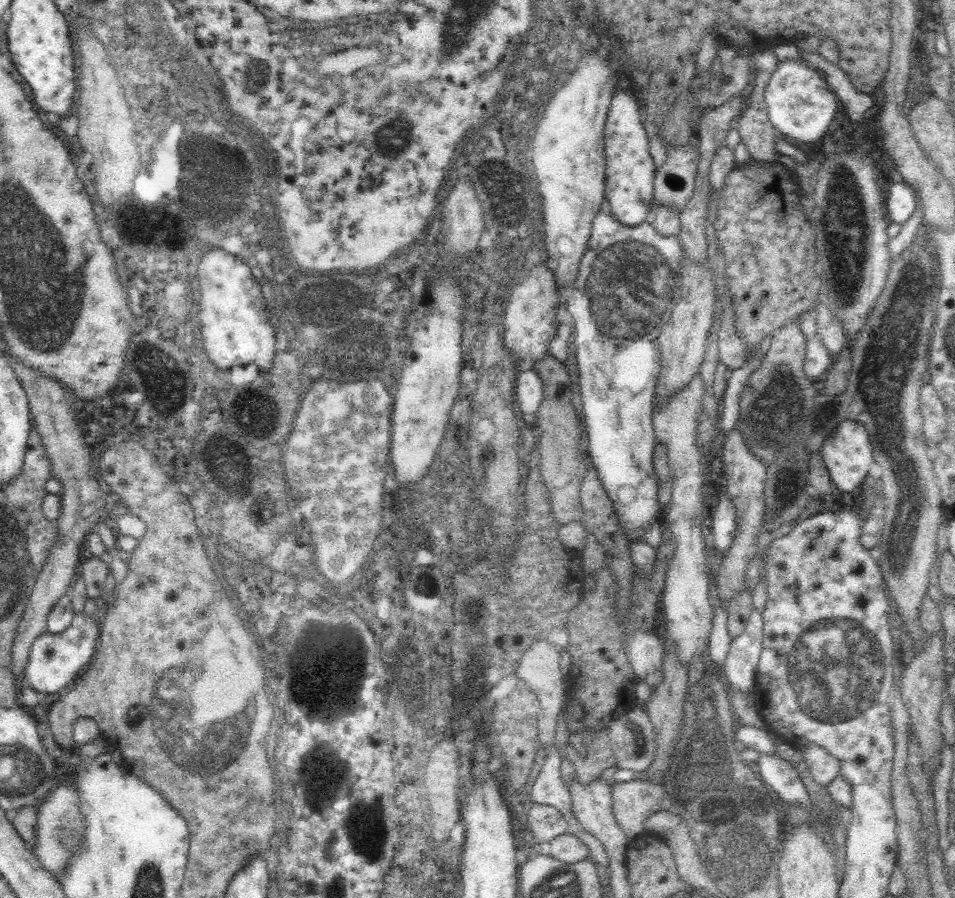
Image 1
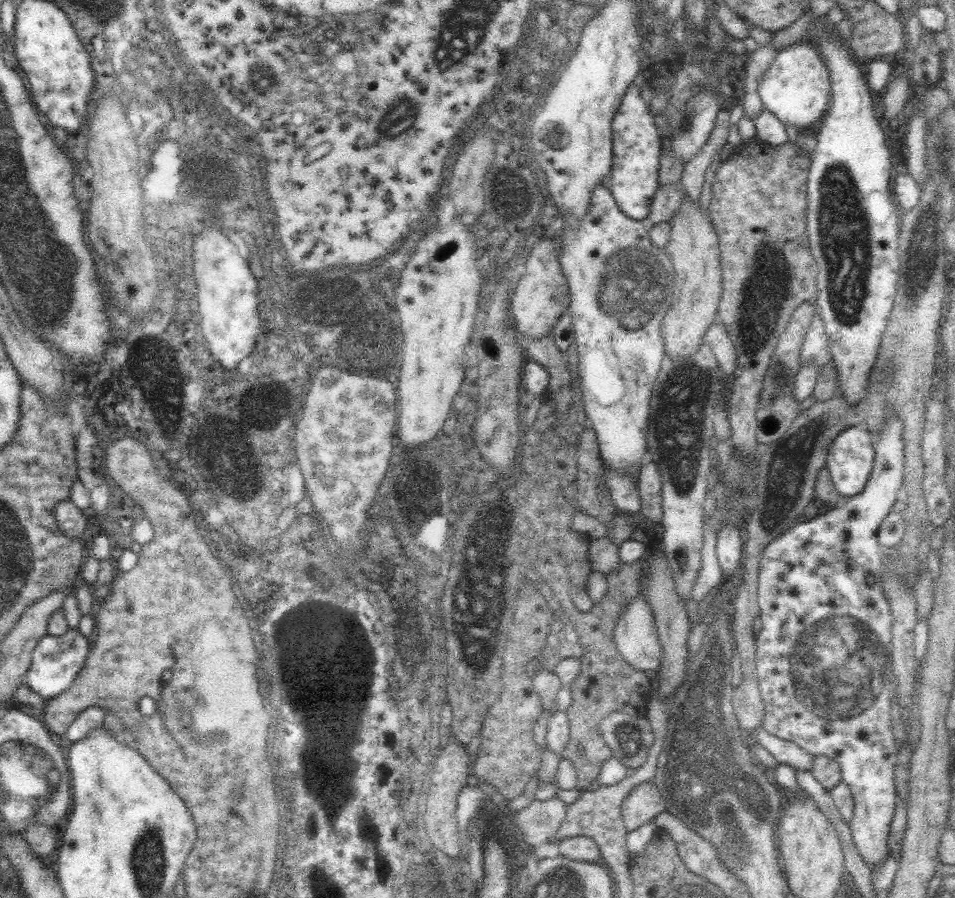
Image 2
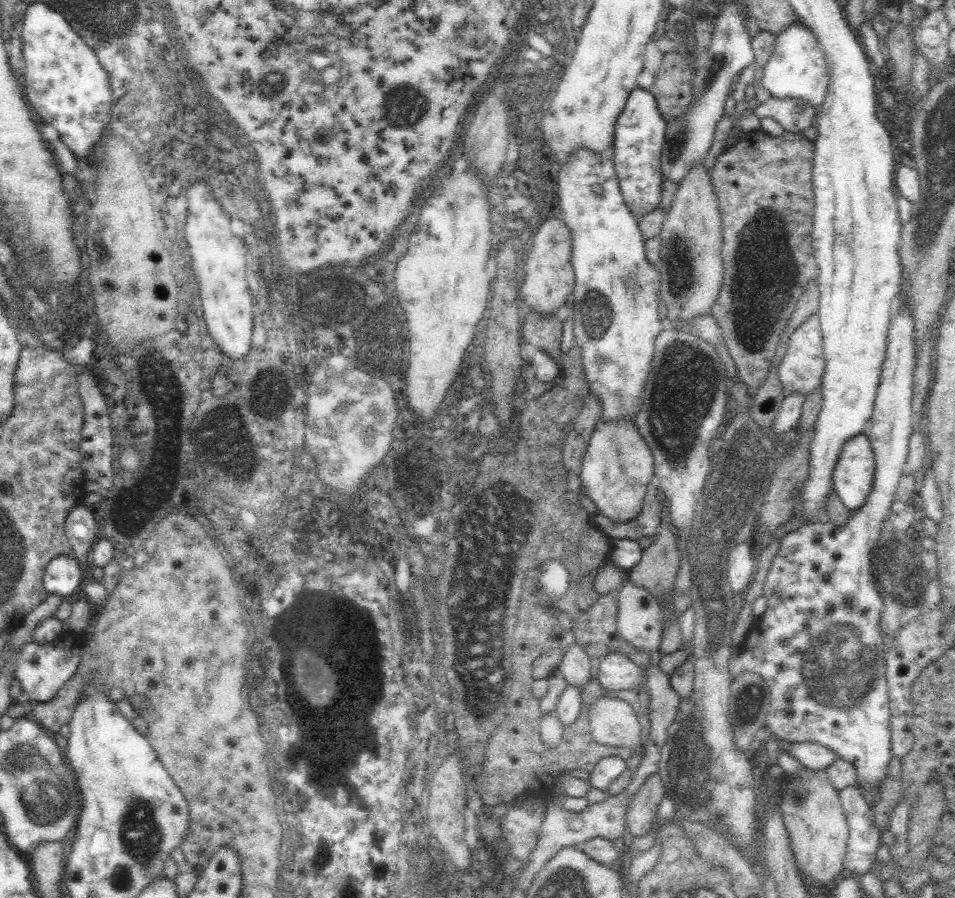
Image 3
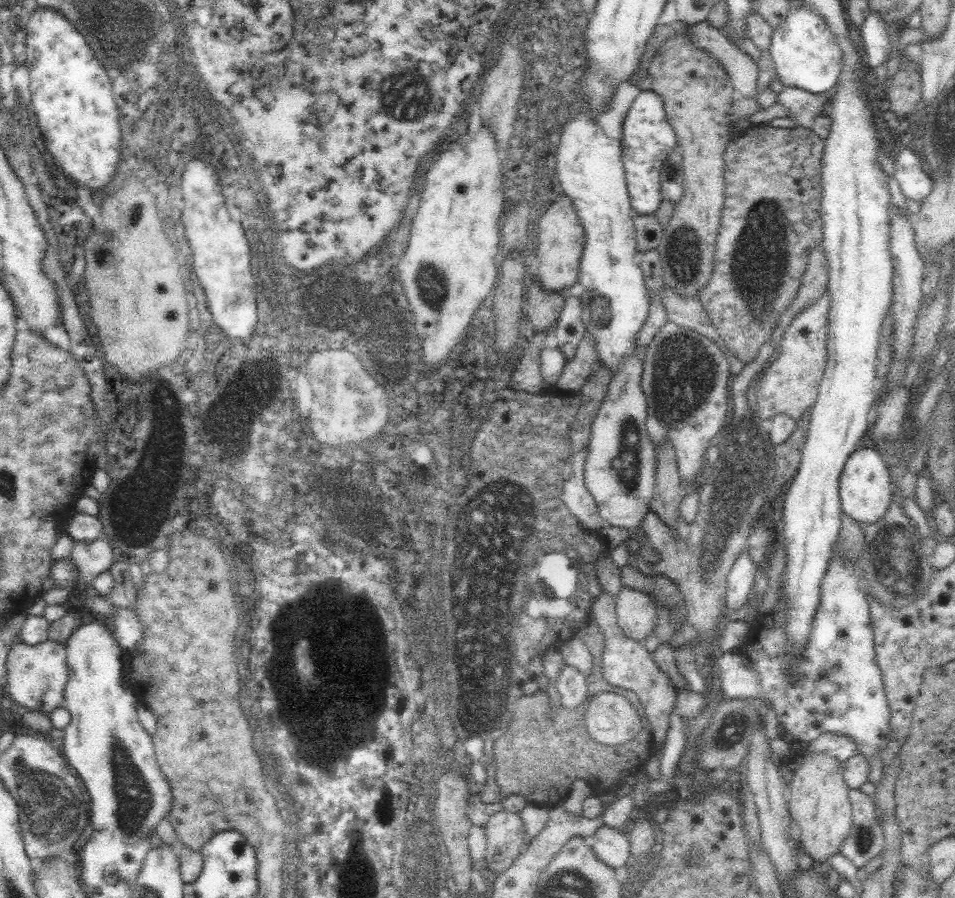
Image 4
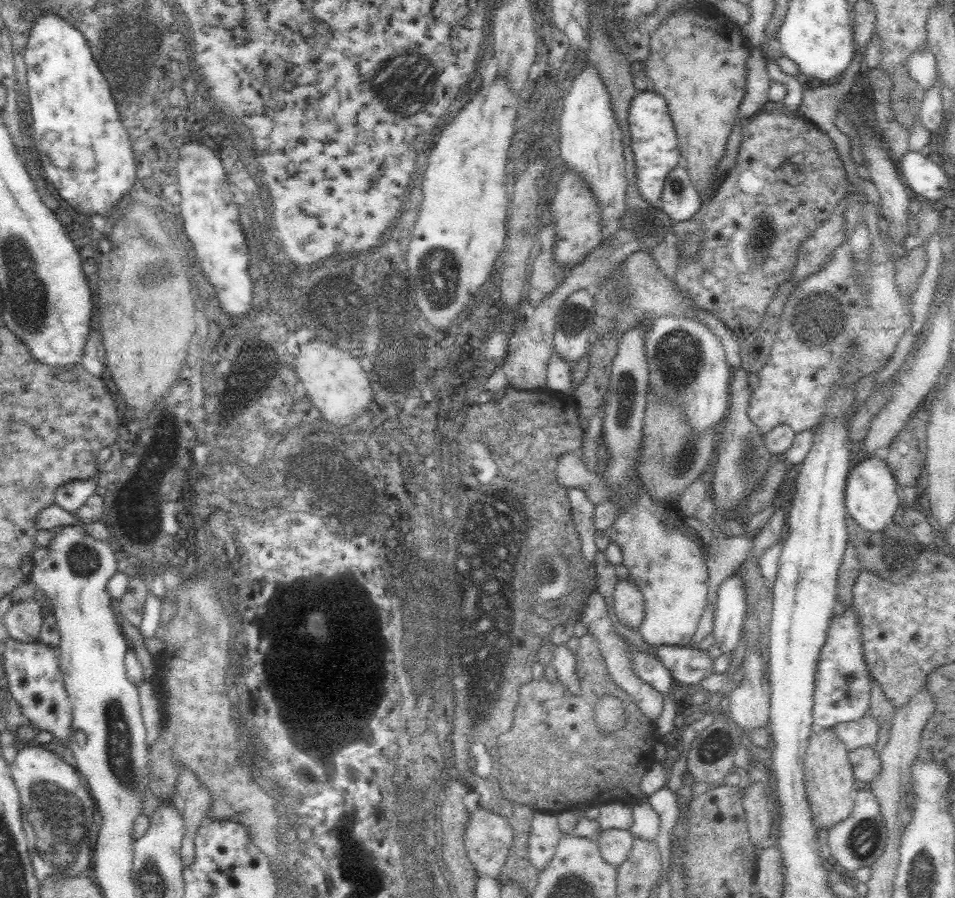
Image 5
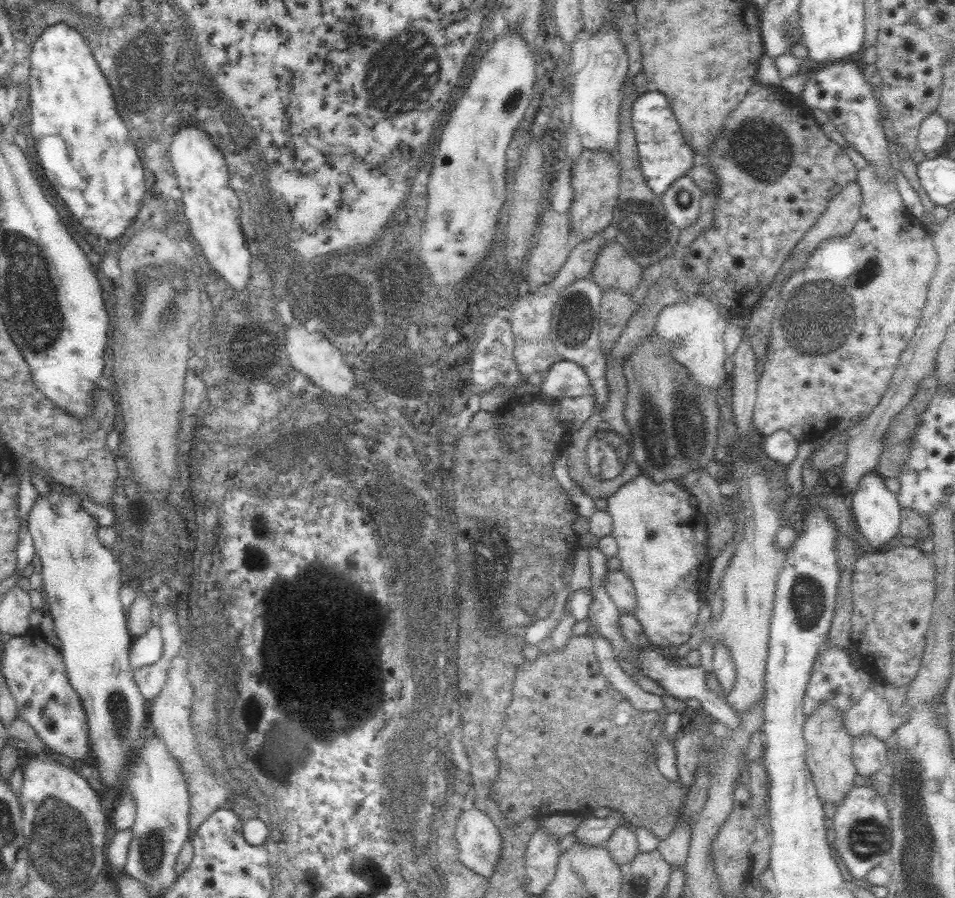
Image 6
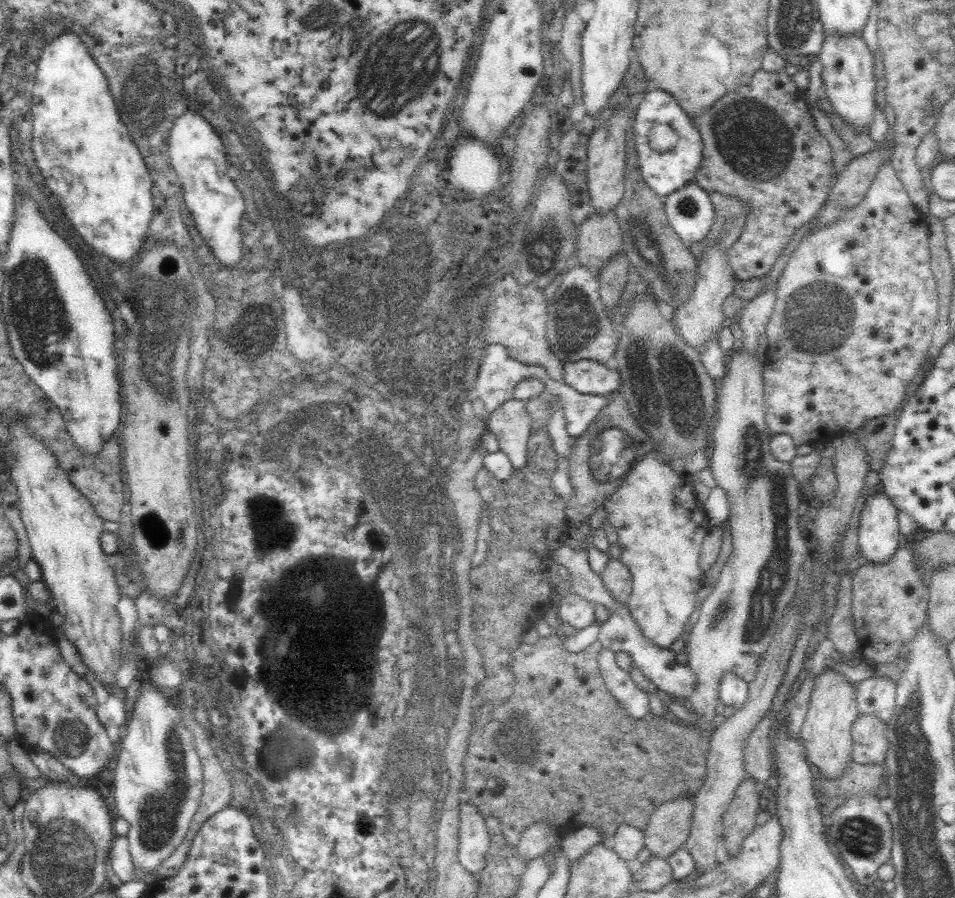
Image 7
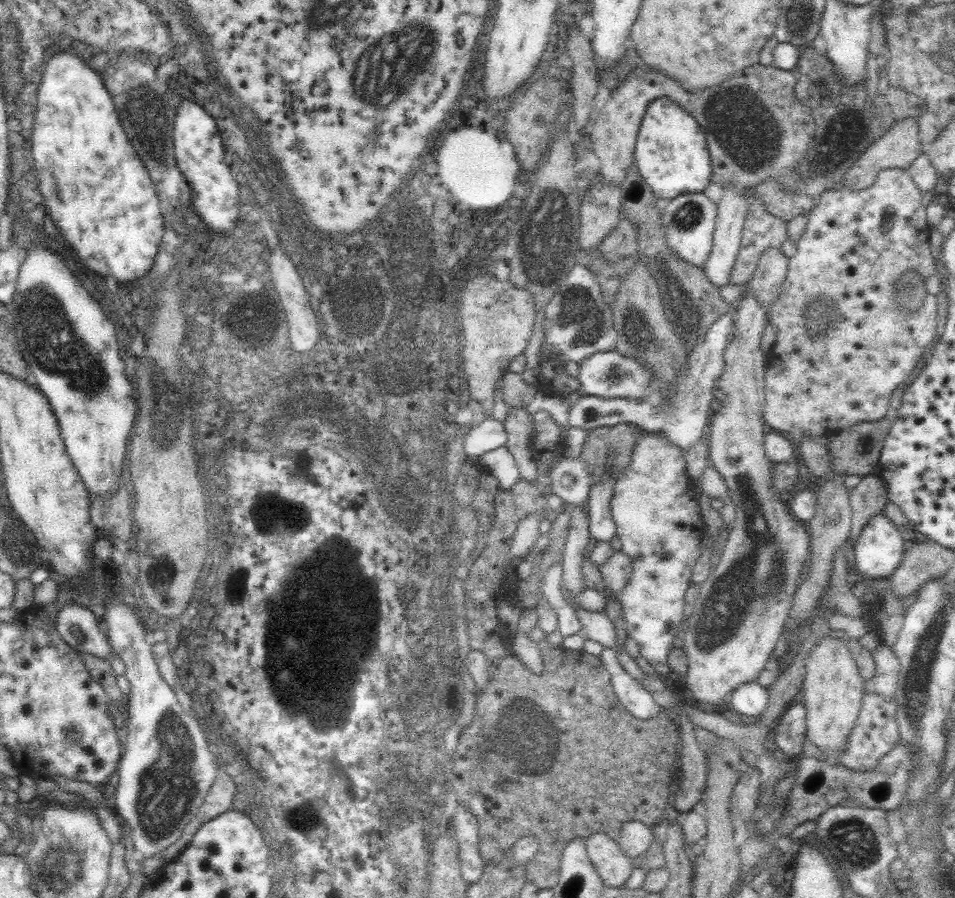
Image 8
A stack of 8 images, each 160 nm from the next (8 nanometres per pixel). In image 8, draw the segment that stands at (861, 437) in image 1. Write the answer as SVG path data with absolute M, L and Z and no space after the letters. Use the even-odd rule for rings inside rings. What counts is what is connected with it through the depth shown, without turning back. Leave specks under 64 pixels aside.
M884 513L876 514L853 544L852 566L864 577L883 581L892 576L908 547L899 529Z

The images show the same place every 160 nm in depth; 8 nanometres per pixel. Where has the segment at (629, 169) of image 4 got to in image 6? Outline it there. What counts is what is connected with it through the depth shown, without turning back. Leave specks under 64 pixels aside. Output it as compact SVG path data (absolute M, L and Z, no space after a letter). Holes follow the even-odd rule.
M650 88L637 98L632 108L632 125L644 178L654 195L662 198L674 180L690 174L698 159L686 142L674 110L663 92Z

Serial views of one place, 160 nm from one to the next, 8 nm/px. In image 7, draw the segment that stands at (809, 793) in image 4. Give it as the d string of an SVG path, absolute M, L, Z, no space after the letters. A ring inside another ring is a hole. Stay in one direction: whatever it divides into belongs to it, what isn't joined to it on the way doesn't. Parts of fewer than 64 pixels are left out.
M828 666L822 674L816 676L809 709L800 731L800 740L804 743L809 762L830 780L840 778L852 761L851 728L858 717L856 689L854 683L848 682L845 676Z

